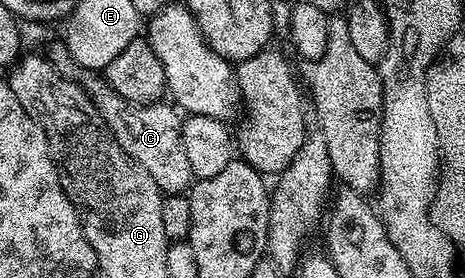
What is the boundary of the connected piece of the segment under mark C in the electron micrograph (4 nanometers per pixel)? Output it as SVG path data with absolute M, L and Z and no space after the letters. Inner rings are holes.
M65 41L52 43L44 50L44 54L50 59L51 66L55 66L63 76L75 82L85 92L120 148L124 148L124 152L128 152L128 156L132 156L132 160L136 160L136 164L140 164L140 168L144 168L144 172L148 172L148 176L156 180L163 195L189 191L194 173L192 168L188 168L188 156L184 156L182 118L173 105L165 106L165 101L162 100L147 103L124 100L124 96L113 90L99 71L78 66L69 55Z

